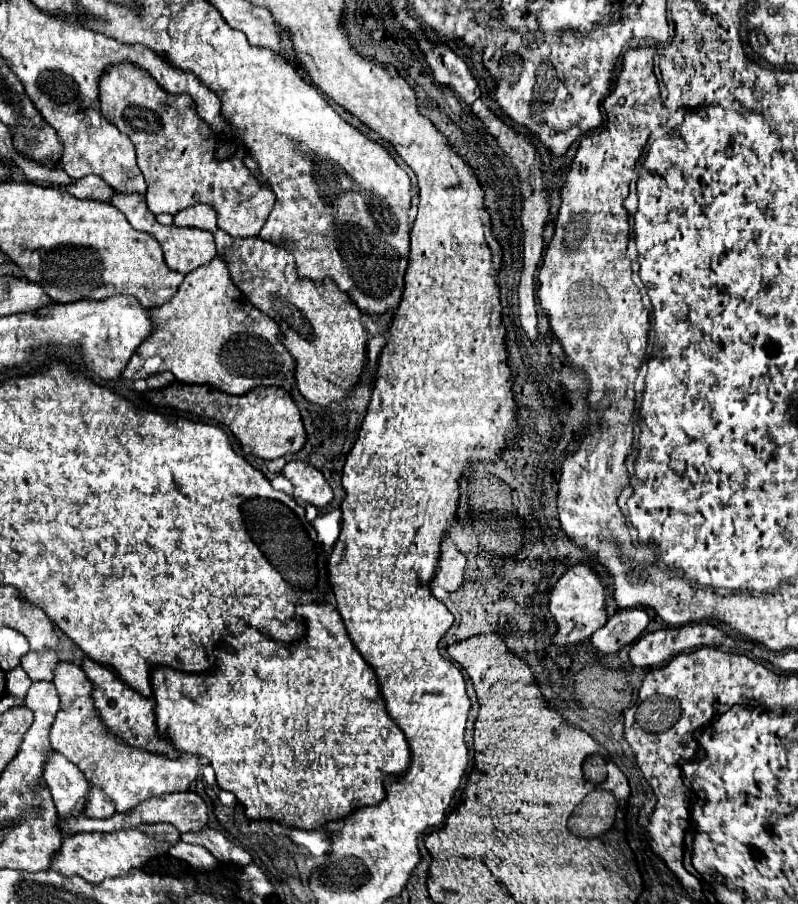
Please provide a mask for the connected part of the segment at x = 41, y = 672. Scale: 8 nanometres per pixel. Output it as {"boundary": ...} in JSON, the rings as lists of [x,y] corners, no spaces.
{"boundary":[[[43,650],[43,652],[27,652],[21,660],[21,668],[27,672],[27,676],[37,682],[37,680],[47,680],[51,682],[55,676],[55,664],[59,664],[59,656],[55,650]]]}

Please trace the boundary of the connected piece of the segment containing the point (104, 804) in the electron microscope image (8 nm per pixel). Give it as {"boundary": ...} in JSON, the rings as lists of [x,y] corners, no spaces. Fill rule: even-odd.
{"boundary":[[[91,788],[87,794],[87,804],[83,808],[83,814],[87,818],[109,818],[115,812],[113,802],[101,792],[101,788]]]}

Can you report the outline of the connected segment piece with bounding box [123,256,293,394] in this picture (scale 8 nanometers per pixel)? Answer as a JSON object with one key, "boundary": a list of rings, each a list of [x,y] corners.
{"boundary":[[[215,256],[209,264],[189,272],[171,302],[151,308],[149,312],[151,324],[155,324],[155,332],[151,332],[151,336],[139,346],[139,352],[131,356],[131,364],[127,364],[127,368],[123,370],[125,380],[147,378],[149,374],[145,370],[145,362],[153,356],[159,356],[163,360],[163,370],[173,372],[179,382],[209,384],[227,394],[245,394],[255,386],[283,386],[283,382],[291,380],[293,376],[293,358],[279,340],[279,326],[275,324],[275,320],[271,324],[271,318],[249,304],[245,296],[231,284],[227,266],[219,256]]]}

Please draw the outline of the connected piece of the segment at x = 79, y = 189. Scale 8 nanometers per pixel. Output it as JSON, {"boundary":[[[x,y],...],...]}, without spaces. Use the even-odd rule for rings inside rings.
{"boundary":[[[85,176],[79,182],[67,186],[67,192],[71,192],[77,198],[109,202],[113,188],[109,184],[103,184],[103,180],[99,180],[99,176]]]}

